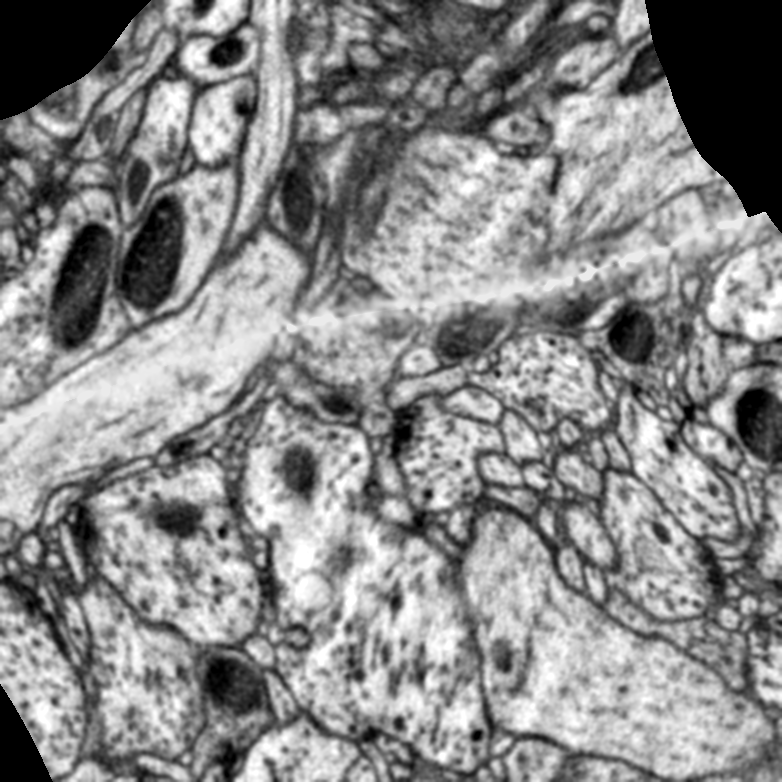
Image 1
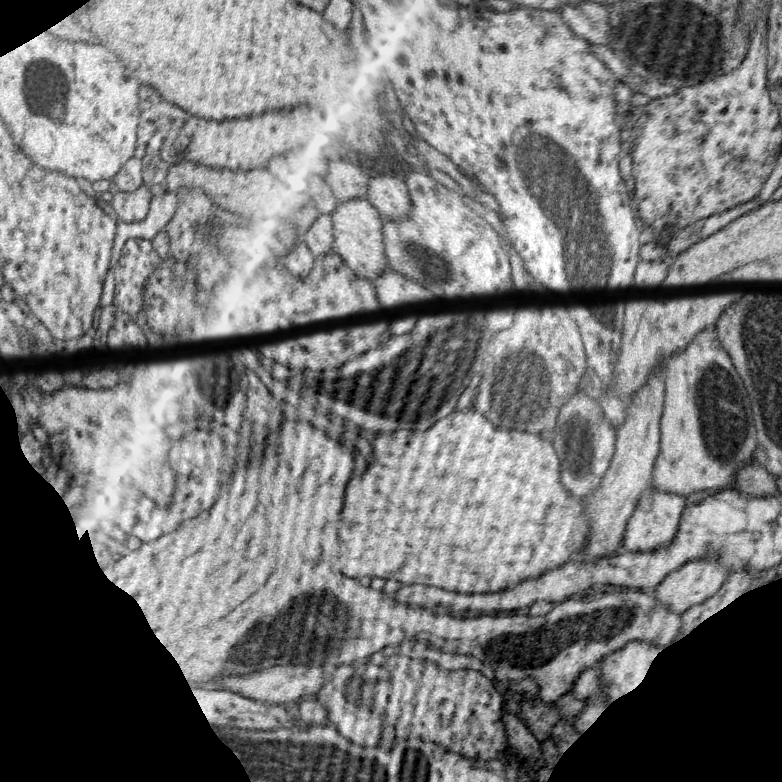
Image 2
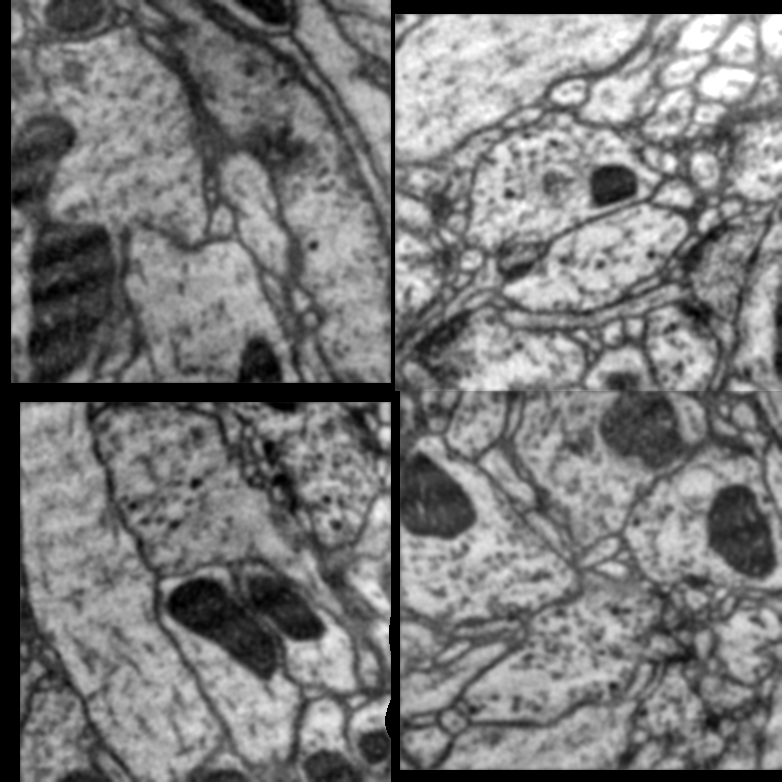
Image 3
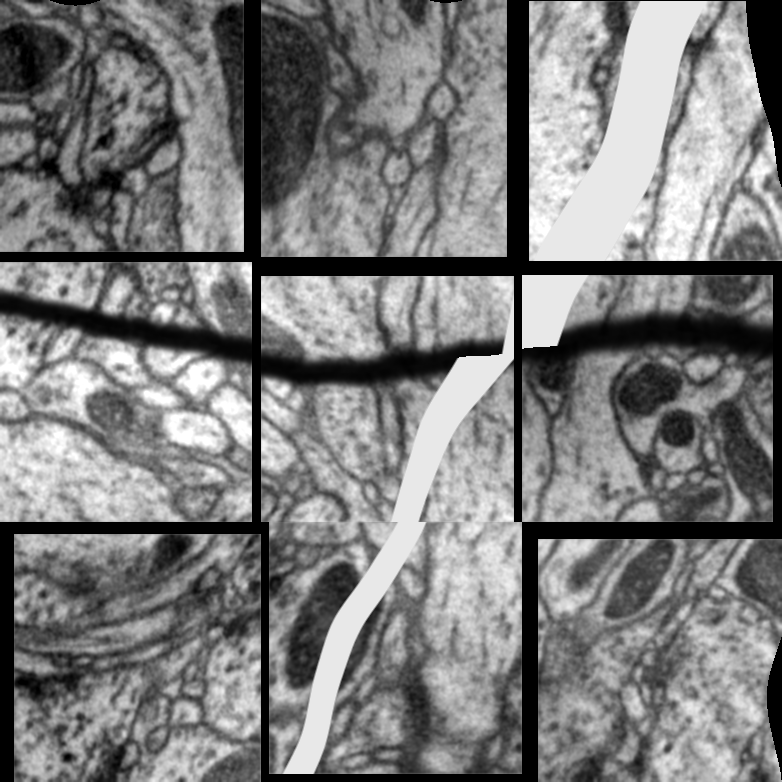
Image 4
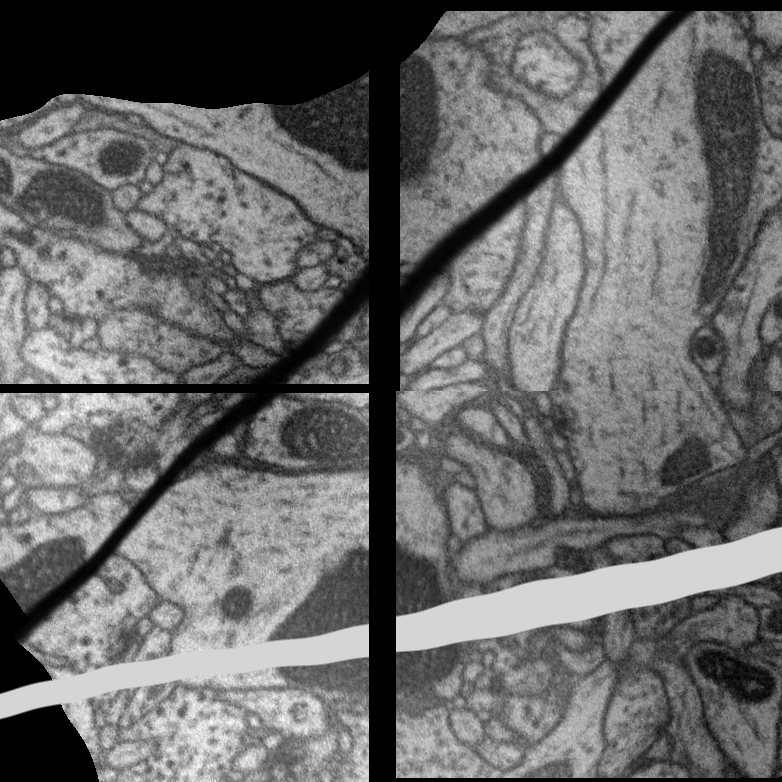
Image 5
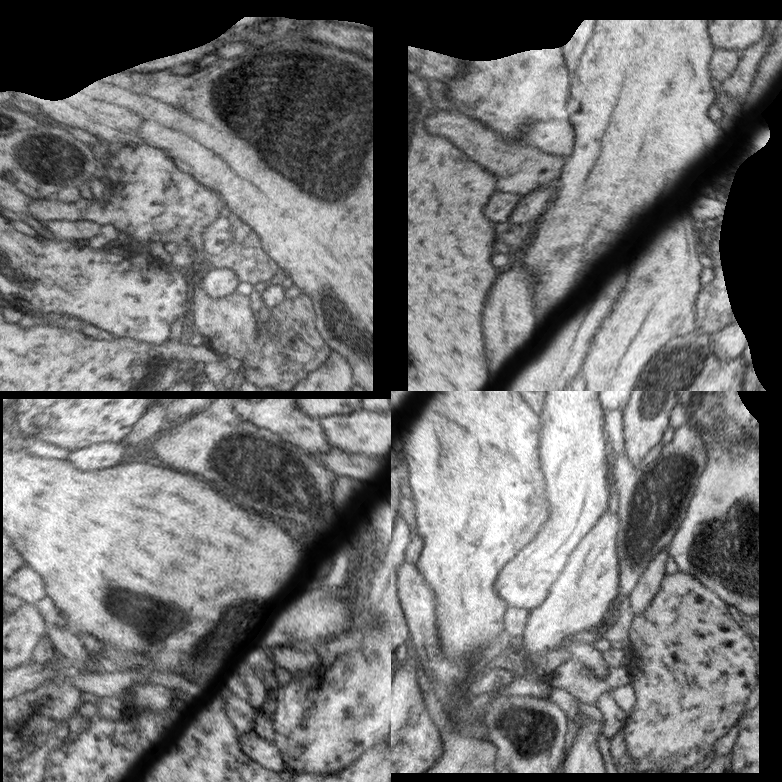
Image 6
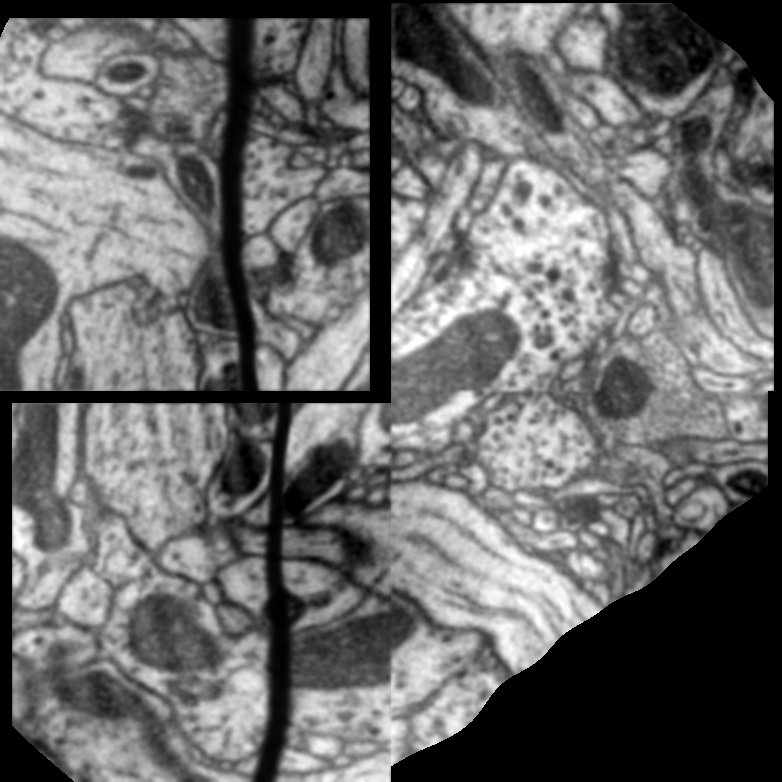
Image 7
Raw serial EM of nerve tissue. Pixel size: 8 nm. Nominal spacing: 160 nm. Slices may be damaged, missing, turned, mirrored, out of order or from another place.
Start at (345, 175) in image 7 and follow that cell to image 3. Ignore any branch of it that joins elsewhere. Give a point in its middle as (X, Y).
(734, 85)

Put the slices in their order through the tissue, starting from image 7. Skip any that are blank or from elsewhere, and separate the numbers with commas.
7, 2, 1, 3, 4, 6, 5

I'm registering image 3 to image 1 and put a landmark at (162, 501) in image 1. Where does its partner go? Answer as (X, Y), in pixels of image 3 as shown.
(746, 521)

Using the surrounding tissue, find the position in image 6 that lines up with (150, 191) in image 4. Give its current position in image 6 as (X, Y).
(218, 228)

